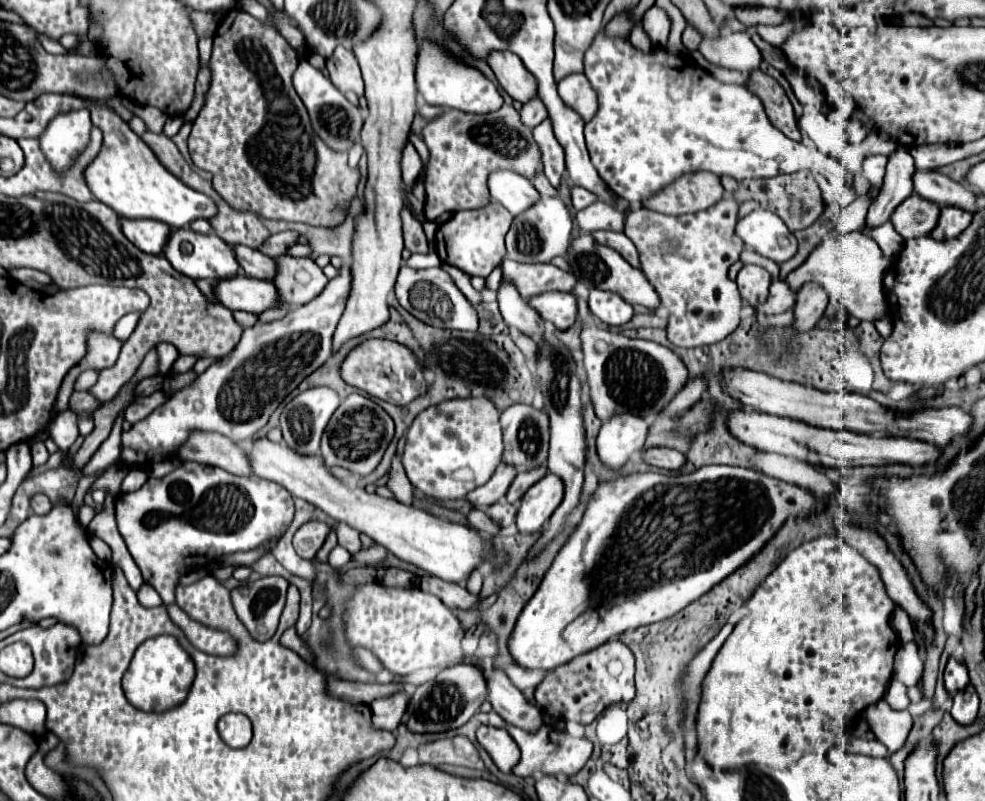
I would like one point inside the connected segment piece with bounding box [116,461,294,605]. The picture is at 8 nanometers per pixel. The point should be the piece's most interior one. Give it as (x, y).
(163, 525)

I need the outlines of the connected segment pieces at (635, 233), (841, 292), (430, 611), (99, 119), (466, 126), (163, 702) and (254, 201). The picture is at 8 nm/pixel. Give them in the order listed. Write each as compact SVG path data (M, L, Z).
M724 195L716 205L706 211L688 213L688 215L662 215L644 207L638 207L626 215L626 237L638 247L640 253L640 271L646 275L650 285L660 295L662 307L668 311L668 341L676 347L700 347L714 345L726 339L740 323L740 311L744 307L742 297L736 289L736 283L728 279L728 267L740 259L744 243L736 237L736 213L738 203Z
M852 231L838 235L834 239L824 239L810 257L788 275L788 285L798 291L804 283L816 281L830 295L838 297L838 301L848 309L852 317L862 321L878 321L886 317L888 303L884 295L882 279L890 269L890 261L882 255L882 249L874 243L874 239L866 237L862 231Z
M380 583L360 585L352 601L348 601L346 635L354 647L368 647L396 675L408 675L422 667L456 665L464 659L460 621L440 599L418 587L388 589Z
M86 105L92 113L92 123L102 131L102 151L94 157L94 163L86 167L86 185L92 195L104 205L112 207L120 217L128 219L158 219L172 229L186 227L194 219L208 219L216 213L216 205L210 197L186 187L156 159L152 149L108 107Z
M502 105L500 111L486 117L446 111L424 127L422 139L430 151L424 179L424 215L428 221L436 221L446 211L484 207L490 201L488 175L498 169L514 171L530 181L542 169L542 153L534 143L532 129L522 125L520 113L512 105Z
M160 635L146 639L134 653L134 659L122 679L122 689L126 699L146 713L162 713L170 707L176 707L186 699L188 689L194 681L194 663L190 655L178 645L178 641L170 635Z
M242 9L228 11L226 17L222 19L218 31L216 31L216 37L214 37L214 49L212 49L212 59L210 59L210 87L206 91L204 105L202 105L198 117L194 119L194 125L192 125L192 133L190 133L190 141L188 141L190 157L192 157L192 161L194 161L196 167L212 173L212 187L236 211L250 211L250 213L256 213L256 215L260 215L264 219L300 221L300 223L308 223L308 225L314 225L314 227L338 227L346 219L346 215L342 215L342 211L338 211L338 207L342 207L342 203L346 203L346 199L354 199L360 173L358 173L358 169L350 169L348 167L348 163L346 163L348 153L336 153L336 151L332 151L314 133L314 129L310 125L310 119L308 119L308 113L306 113L306 107L304 107L304 103L300 101L300 97L296 95L296 91L292 87L292 75L296 71L296 65L298 65L296 51L272 27L272 21L264 25L264 23L260 23L258 19L254 19L252 15L248 15Z

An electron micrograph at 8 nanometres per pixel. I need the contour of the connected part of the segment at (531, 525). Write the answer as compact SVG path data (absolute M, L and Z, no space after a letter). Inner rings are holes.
M548 473L544 479L532 485L522 497L522 505L518 509L516 517L518 531L520 533L540 531L540 527L550 519L554 509L562 503L562 497L564 497L564 483L552 473Z

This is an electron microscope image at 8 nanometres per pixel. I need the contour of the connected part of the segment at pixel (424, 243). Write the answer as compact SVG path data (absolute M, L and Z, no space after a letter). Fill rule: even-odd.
M402 211L402 223L404 223L404 243L410 253L428 253L428 239L424 235L422 225L410 215L410 211Z

